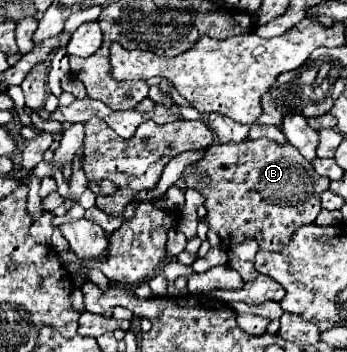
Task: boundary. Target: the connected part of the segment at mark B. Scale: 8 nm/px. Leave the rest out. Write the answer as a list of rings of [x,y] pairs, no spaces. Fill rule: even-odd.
[[[266,139],[212,145],[196,167],[210,175],[210,185],[200,185],[198,177],[188,177],[188,185],[206,195],[208,227],[220,235],[226,247],[256,237],[262,249],[282,249],[298,227],[316,221],[320,213],[320,193],[330,185],[330,179],[318,177],[310,161],[300,157],[298,149]]]

